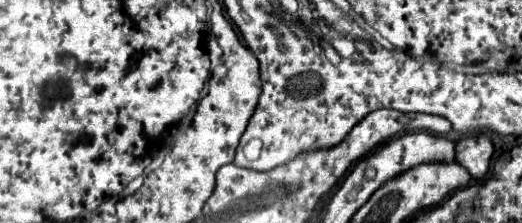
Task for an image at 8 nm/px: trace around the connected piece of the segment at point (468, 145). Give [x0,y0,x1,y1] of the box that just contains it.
[456,135,492,181]

